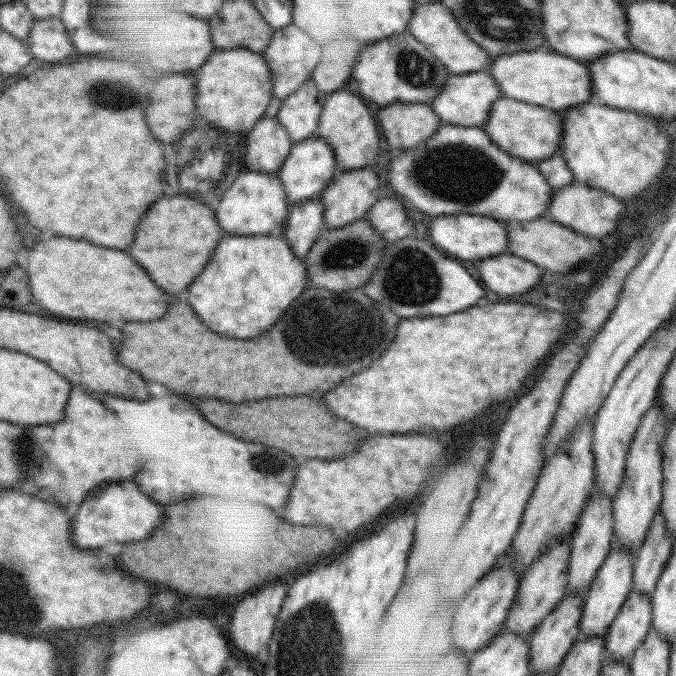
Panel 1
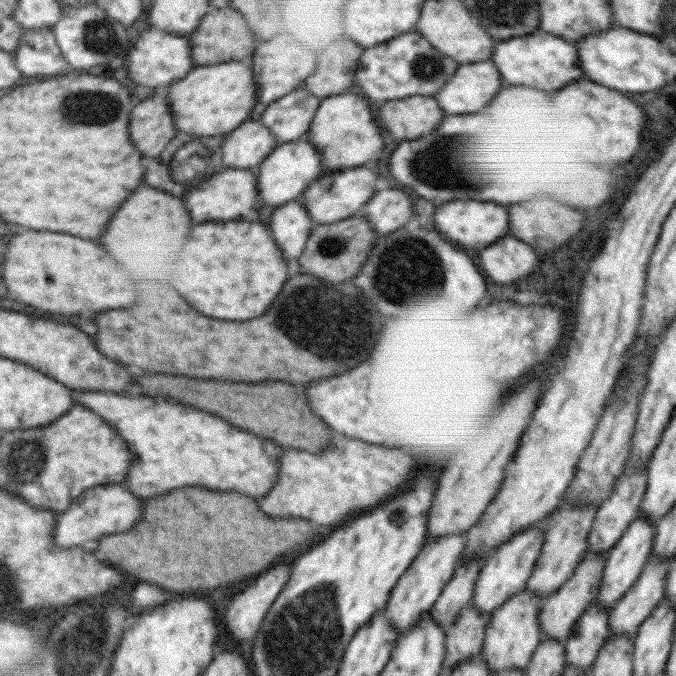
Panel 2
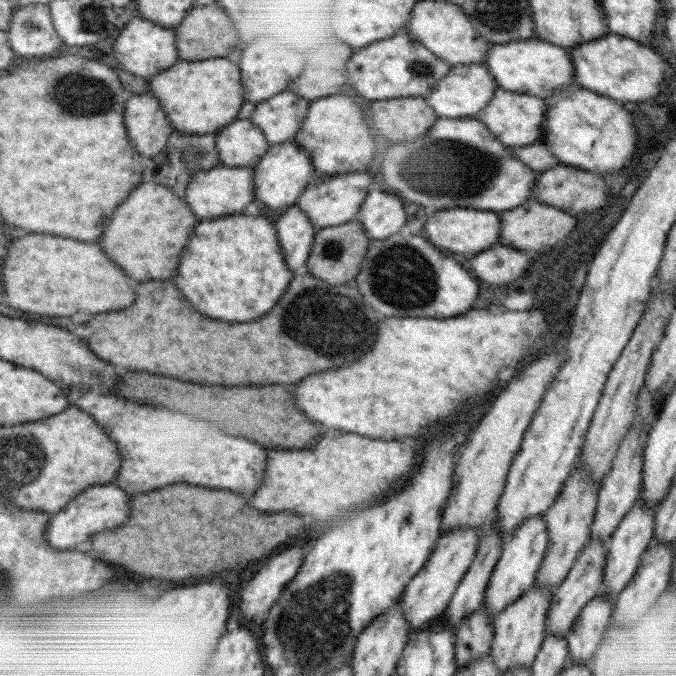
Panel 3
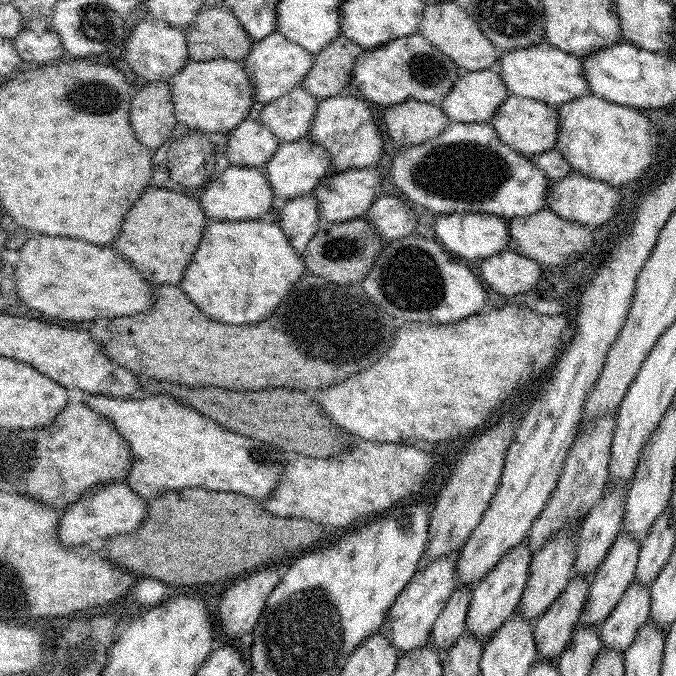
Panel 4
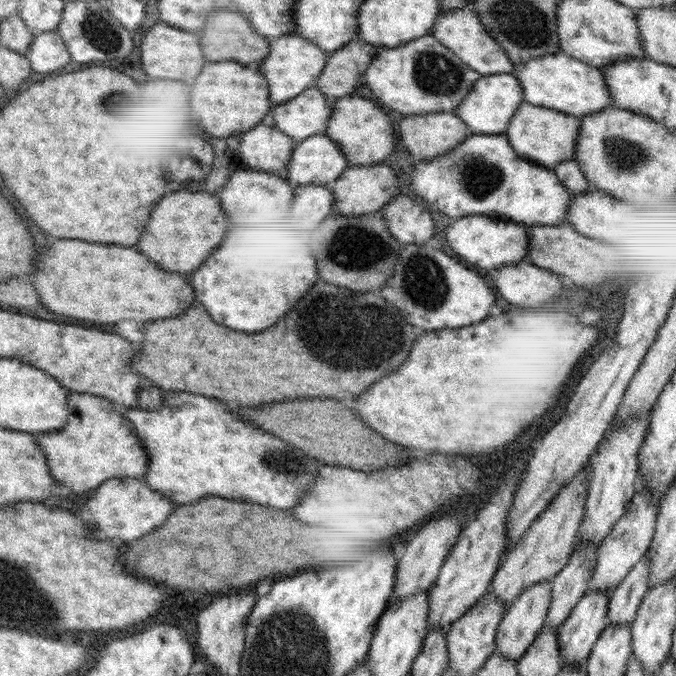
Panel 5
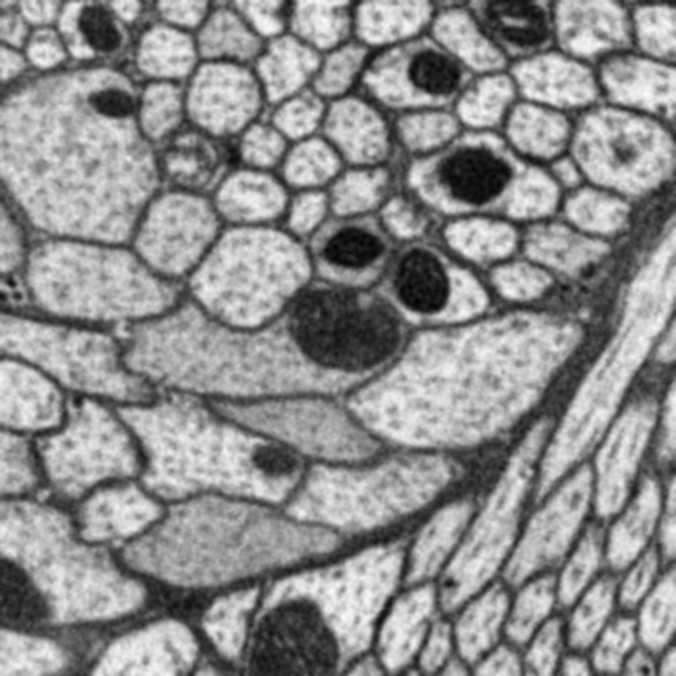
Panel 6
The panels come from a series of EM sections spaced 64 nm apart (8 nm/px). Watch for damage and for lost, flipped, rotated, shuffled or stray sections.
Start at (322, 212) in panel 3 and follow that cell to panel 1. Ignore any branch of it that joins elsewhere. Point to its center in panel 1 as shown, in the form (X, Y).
(351, 196)

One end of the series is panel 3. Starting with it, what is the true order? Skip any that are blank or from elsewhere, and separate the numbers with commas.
3, 2, 4, 1, 6, 5

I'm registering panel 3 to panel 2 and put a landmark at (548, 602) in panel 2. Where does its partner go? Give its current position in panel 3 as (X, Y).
(546, 609)

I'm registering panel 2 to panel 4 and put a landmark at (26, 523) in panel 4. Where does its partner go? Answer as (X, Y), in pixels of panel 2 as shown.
(27, 523)

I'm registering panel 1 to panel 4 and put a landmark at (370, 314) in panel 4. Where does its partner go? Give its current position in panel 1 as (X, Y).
(366, 314)

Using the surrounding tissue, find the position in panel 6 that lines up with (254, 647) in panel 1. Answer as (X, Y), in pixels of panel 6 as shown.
(233, 638)

